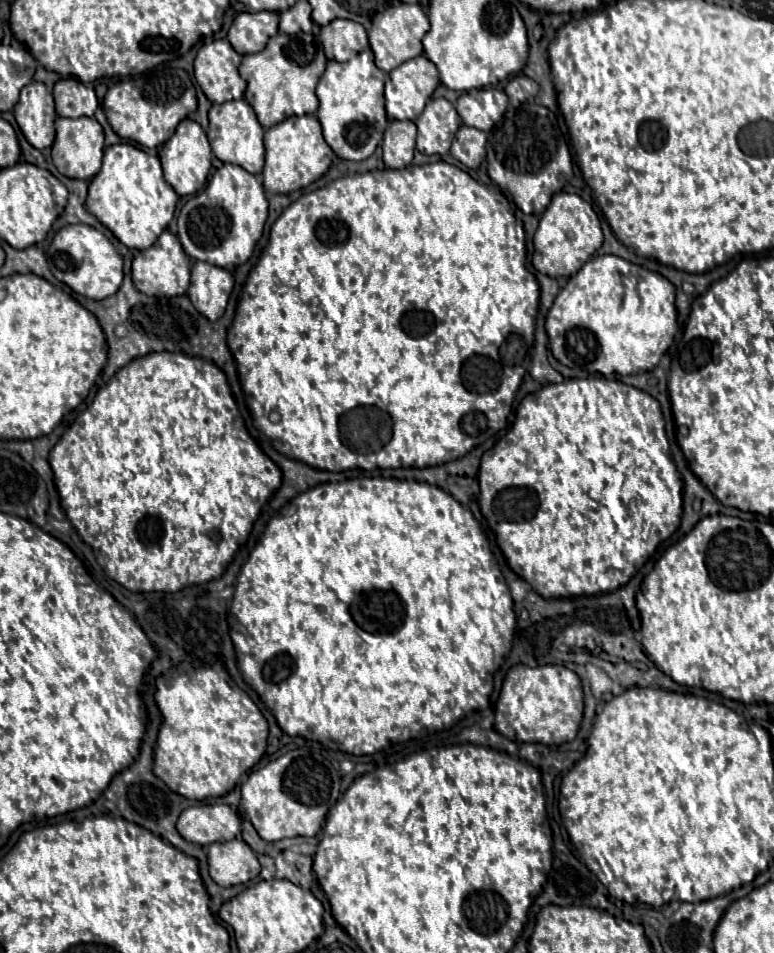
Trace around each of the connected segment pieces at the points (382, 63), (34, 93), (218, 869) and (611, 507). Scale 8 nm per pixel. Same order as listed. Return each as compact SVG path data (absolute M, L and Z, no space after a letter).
M396 3L389 6L385 11L377 13L372 19L372 27L368 31L369 46L375 57L375 65L389 73L391 69L399 67L401 63L417 57L423 53L421 39L429 31L429 19L423 13L418 4Z
M33 81L21 89L21 99L13 109L15 121L23 131L25 139L35 149L51 147L55 141L55 103L47 87Z
M241 839L209 845L209 875L221 887L231 887L255 879L261 871L253 849Z
M605 377L565 379L559 385L545 385L541 391L527 395L517 407L517 417L513 427L507 431L505 439L497 443L493 451L487 451L481 457L481 467L478 472L481 513L487 517L489 527L497 535L497 543L503 555L509 561L509 567L531 583L533 591L543 599L563 599L575 595L597 595L611 593L625 585L655 553L657 545L669 539L681 521L681 477L675 469L675 463L669 457L669 441L665 437L665 421L661 415L661 407L657 399L649 393L627 387L621 381L609 381Z

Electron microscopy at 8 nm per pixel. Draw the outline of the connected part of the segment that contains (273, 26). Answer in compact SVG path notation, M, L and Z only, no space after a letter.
M271 11L239 13L227 33L227 41L239 55L263 51L265 43L279 31L277 23L277 13Z

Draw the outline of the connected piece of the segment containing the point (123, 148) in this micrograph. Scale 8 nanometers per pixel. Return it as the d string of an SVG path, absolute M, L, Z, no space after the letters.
M129 143L105 149L101 171L91 179L85 203L87 211L111 229L113 235L129 249L149 249L173 219L175 205L177 193L163 179L159 157L153 157Z

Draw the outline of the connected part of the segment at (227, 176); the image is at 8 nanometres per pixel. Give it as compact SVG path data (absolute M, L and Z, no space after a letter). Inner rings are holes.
M225 163L213 173L207 187L183 205L177 217L177 235L189 257L233 271L251 257L253 247L263 233L265 219L267 199L263 185L257 181L255 175L247 173L243 167Z

